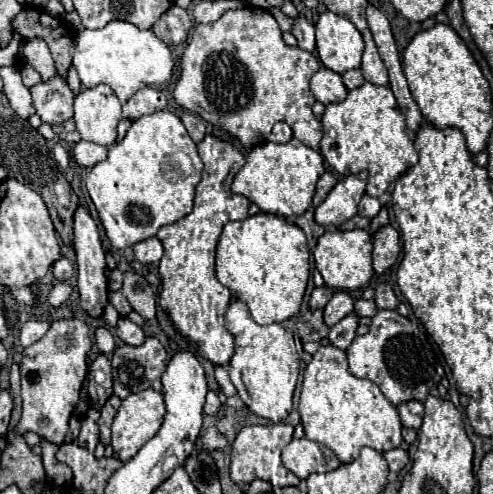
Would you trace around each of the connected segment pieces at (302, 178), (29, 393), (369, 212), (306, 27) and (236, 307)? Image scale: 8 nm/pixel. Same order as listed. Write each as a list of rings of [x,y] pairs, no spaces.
[[[290,139],[284,145],[262,143],[262,145],[256,145],[246,155],[244,167],[234,177],[232,191],[248,197],[266,213],[272,213],[278,217],[292,217],[292,215],[302,215],[310,207],[316,181],[322,173],[324,173],[322,155],[302,145],[298,139]]]
[[[58,319],[52,321],[48,333],[24,349],[22,355],[22,417],[16,425],[18,433],[34,431],[48,441],[62,443],[68,431],[68,419],[80,399],[80,389],[88,373],[88,351],[92,339],[90,329],[80,319]]]
[[[364,195],[362,201],[360,201],[360,207],[358,207],[358,215],[372,219],[372,217],[376,217],[376,215],[380,213],[380,209],[382,209],[382,207],[380,207],[380,203],[378,203],[376,197]]]
[[[298,15],[294,17],[294,27],[292,27],[292,35],[298,41],[298,47],[304,51],[314,51],[316,39],[314,39],[314,25],[306,21],[306,17]]]
[[[242,301],[230,303],[226,311],[226,329],[236,341],[234,355],[228,363],[228,373],[240,399],[254,415],[274,423],[284,421],[292,409],[292,395],[301,365],[292,333],[279,323],[258,325],[250,315],[248,305]]]

